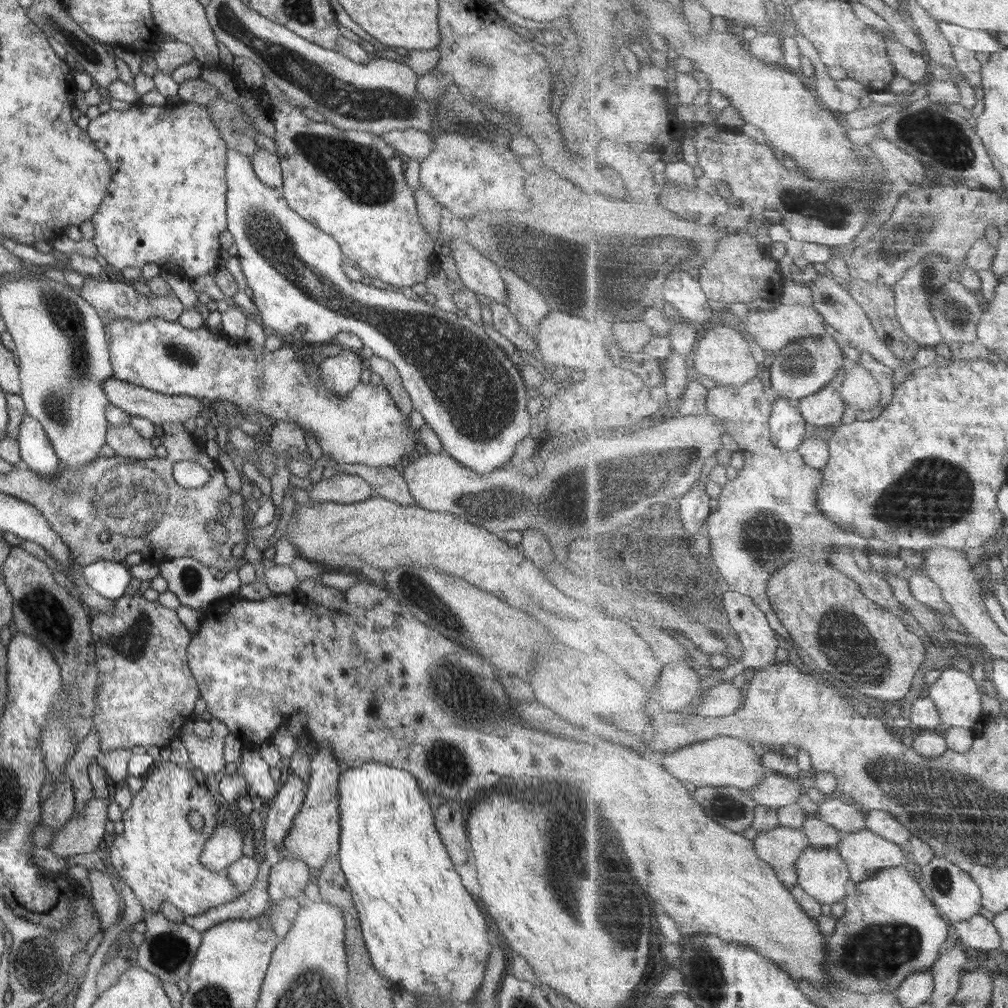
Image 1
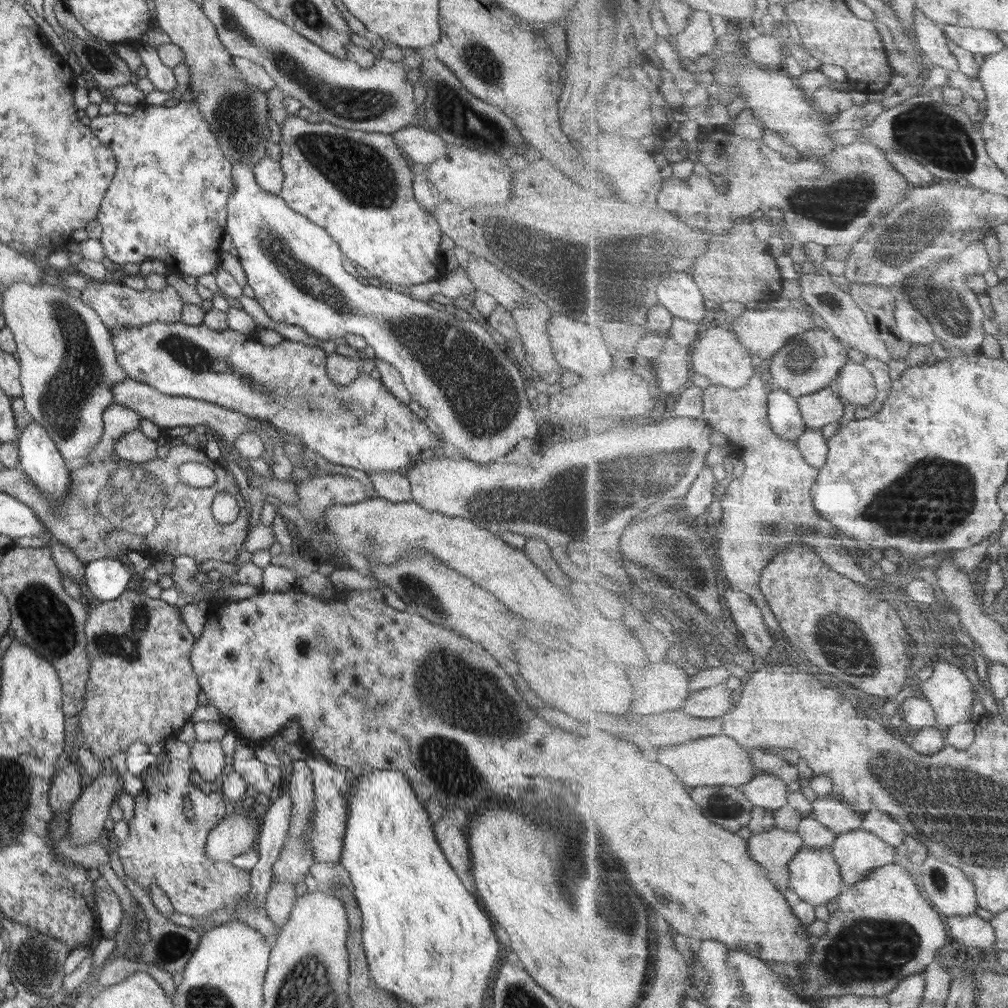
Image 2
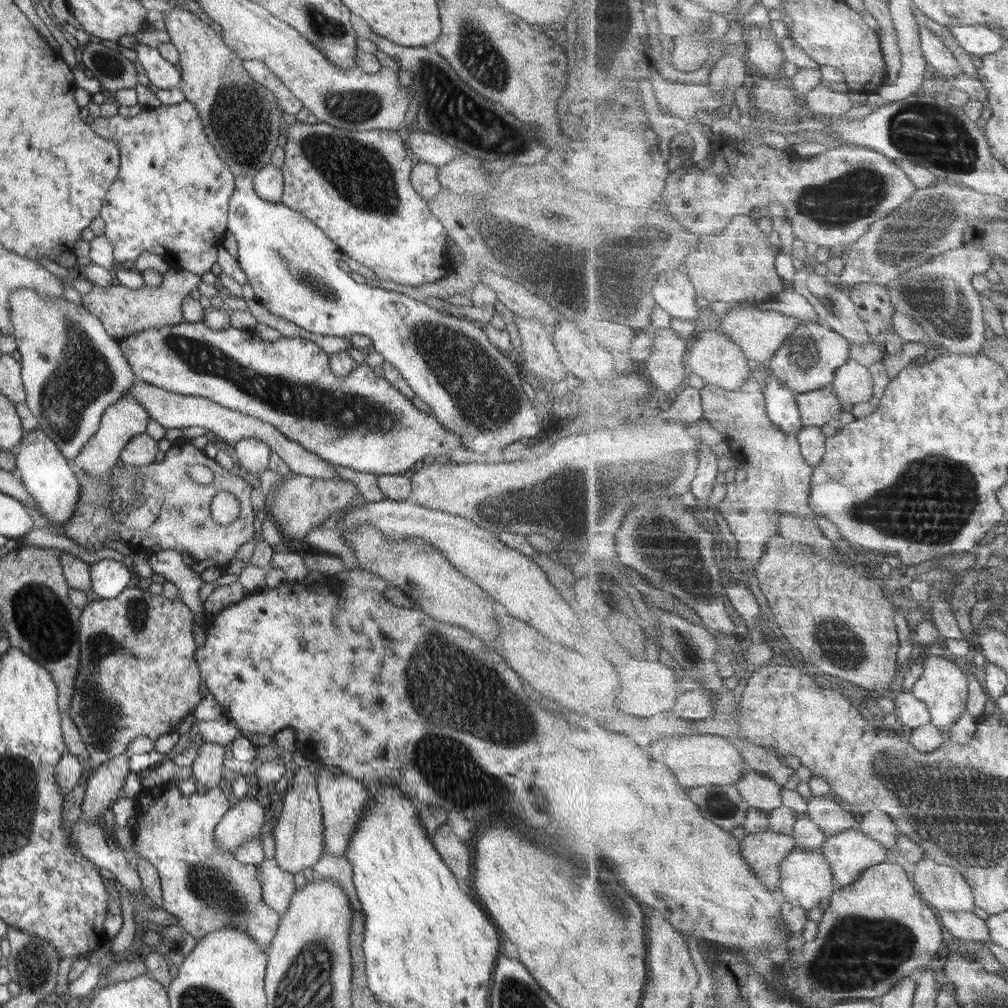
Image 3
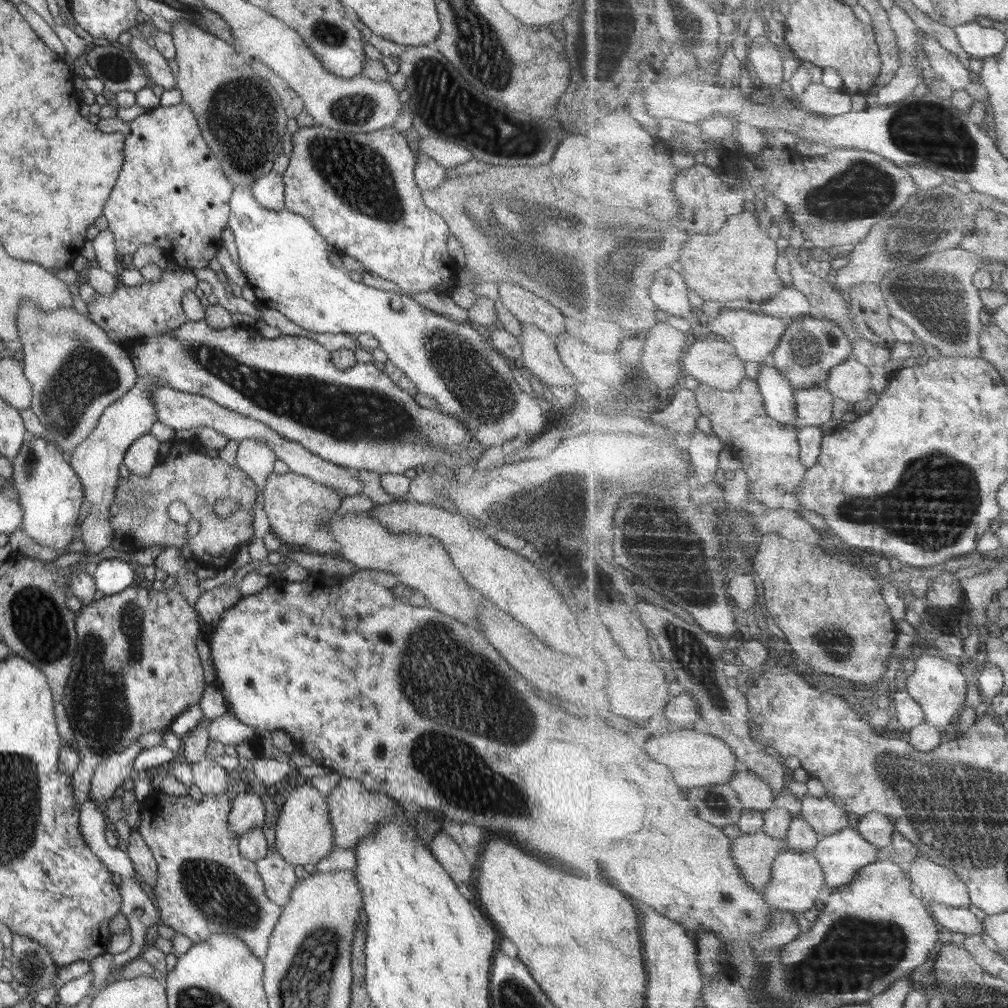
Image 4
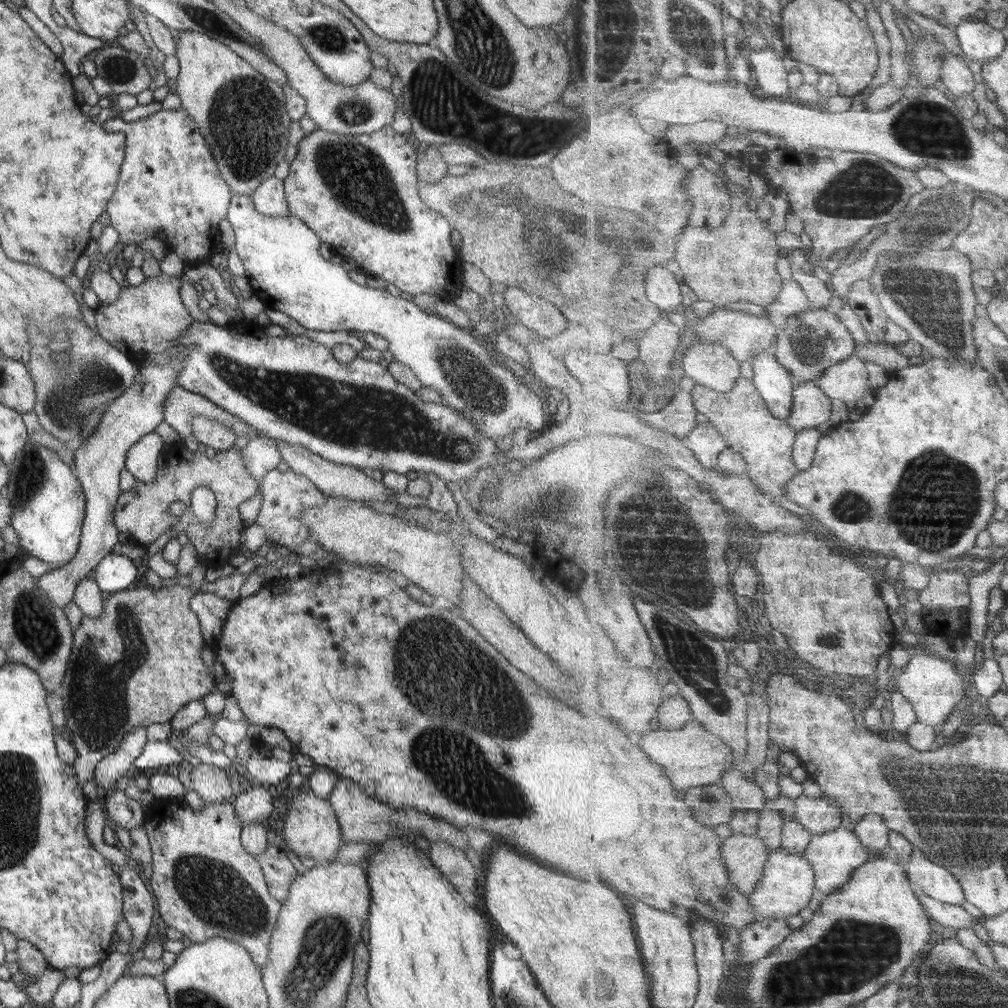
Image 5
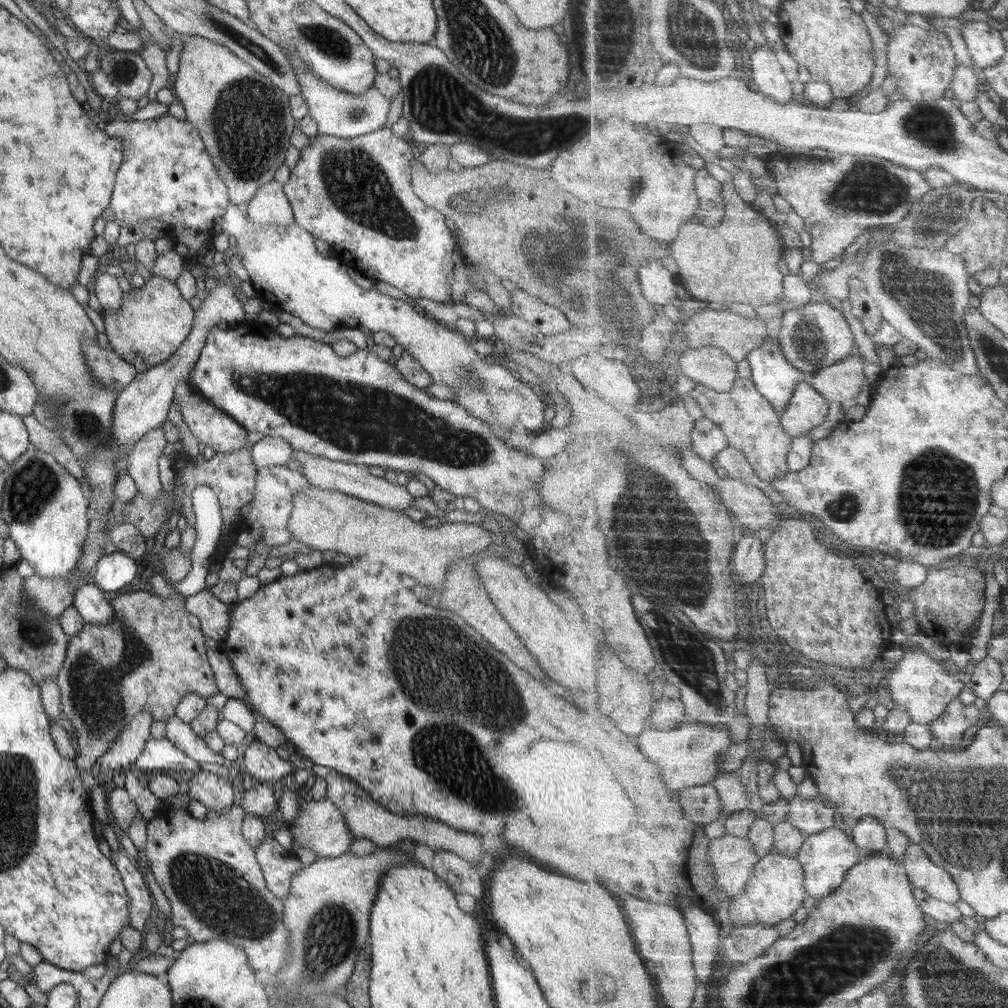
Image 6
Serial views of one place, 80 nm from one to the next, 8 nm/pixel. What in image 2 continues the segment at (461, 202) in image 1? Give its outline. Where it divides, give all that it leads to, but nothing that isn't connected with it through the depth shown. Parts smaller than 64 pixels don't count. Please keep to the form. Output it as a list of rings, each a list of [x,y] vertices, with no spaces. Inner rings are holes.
[[[447,145],[445,154],[422,166],[427,180],[436,186],[439,196],[454,202],[463,210],[475,206],[503,204],[511,198],[511,175],[513,171],[505,165],[502,156],[491,153],[481,154],[478,150],[463,146]]]

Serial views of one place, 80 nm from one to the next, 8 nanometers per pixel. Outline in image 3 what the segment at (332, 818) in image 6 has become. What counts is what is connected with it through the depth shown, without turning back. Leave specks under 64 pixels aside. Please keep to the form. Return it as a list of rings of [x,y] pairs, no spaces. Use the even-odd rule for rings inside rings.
[[[296,767],[288,782],[287,792],[281,798],[283,806],[273,829],[275,842],[274,859],[277,867],[292,876],[305,868],[312,868],[323,854],[323,826],[321,825],[321,804],[318,799],[316,780],[308,767]]]

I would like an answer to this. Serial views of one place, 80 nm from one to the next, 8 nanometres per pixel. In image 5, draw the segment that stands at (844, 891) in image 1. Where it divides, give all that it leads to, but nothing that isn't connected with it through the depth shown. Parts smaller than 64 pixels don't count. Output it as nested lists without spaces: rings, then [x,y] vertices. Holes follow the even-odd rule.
[[[781,850],[770,853],[768,864],[763,868],[763,879],[759,881],[756,890],[749,895],[752,909],[759,921],[766,918],[785,919],[787,916],[799,914],[809,906],[815,896],[815,870],[809,859],[798,854],[787,854]]]

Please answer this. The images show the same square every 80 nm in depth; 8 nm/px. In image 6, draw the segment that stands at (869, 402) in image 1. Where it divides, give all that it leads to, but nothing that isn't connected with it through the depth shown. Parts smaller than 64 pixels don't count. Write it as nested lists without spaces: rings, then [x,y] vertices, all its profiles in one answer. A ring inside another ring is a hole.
[[[855,354],[834,366],[821,368],[819,372],[808,376],[808,381],[829,404],[856,399],[868,385],[863,363]]]

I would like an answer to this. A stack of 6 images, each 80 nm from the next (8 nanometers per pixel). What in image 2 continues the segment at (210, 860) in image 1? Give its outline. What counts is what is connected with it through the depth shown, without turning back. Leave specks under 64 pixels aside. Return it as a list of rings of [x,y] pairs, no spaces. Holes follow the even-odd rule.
[[[256,805],[245,812],[229,814],[209,832],[205,842],[205,856],[209,860],[230,862],[254,846],[262,823],[255,814],[261,812]]]

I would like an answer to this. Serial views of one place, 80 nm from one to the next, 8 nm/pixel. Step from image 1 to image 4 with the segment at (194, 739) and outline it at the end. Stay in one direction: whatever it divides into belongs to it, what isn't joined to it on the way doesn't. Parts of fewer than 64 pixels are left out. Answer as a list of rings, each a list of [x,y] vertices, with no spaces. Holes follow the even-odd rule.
[[[209,741],[206,753],[191,764],[193,784],[200,788],[203,796],[226,792],[227,771],[212,759],[224,754],[222,746],[219,742]]]

